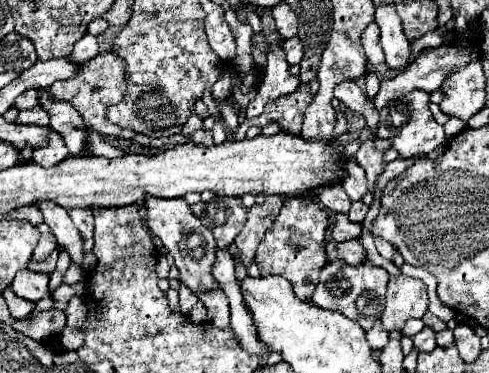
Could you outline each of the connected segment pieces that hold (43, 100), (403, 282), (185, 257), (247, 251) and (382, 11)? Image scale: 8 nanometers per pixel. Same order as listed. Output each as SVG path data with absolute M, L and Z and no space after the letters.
M39 88L39 104L49 112L51 116L51 128L57 130L71 156L79 156L85 150L85 140L87 140L87 130L85 130L85 122L79 116L79 112L67 104L67 102L59 102L51 96L49 88Z
M397 276L389 280L387 302L381 314L383 328L393 332L401 330L409 318L421 318L427 312L427 286L409 276Z
M151 198L151 200L143 202L143 206L147 210L147 226L155 232L155 236L161 238L163 246L175 258L175 266L181 272L183 284L187 288L191 288L193 292L217 288L217 282L211 276L211 266L215 260L217 244L215 244L213 232L207 226L203 226L203 222L191 212L191 206L183 198L179 198L179 200Z
M267 196L263 204L255 204L247 210L247 222L241 230L241 234L235 238L235 244L241 252L241 260L245 266L253 262L253 256L257 252L257 246L267 232L267 228L273 224L281 210L281 204L275 196Z
M393 4L379 6L375 10L375 22L381 28L381 46L385 52L385 64L387 66L405 66L411 56L411 48L409 48L407 36L403 34L401 20L399 20Z

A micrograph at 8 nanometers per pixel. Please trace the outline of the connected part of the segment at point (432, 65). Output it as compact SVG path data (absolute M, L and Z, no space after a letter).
M443 44L443 46L439 46L439 48L427 48L427 50L423 50L423 52L417 56L417 60L415 60L403 74L399 74L399 76L393 78L393 80L389 80L389 78L383 76L389 68L387 68L385 64L381 64L379 70L375 69L375 73L377 72L377 76L381 78L381 90L379 90L379 94L373 98L373 102L375 102L377 108L383 108L389 100L399 98L401 94L405 94L405 92L409 92L409 90L415 90L415 88L423 88L423 90L427 90L427 92L439 90L441 84L443 84L443 80L445 80L451 72L457 72L459 68L465 68L465 66L467 66L467 60L469 60L469 58L471 58L471 50L469 50L469 48L459 48L459 46L453 46L453 44Z

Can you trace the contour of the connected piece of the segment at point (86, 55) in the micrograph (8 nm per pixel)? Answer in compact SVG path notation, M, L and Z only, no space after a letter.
M85 34L83 40L77 40L73 52L69 54L73 64L83 64L95 56L97 56L97 36L91 34Z

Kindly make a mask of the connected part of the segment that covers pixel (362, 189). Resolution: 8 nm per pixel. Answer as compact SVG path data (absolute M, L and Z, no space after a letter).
M351 160L351 164L347 164L347 178L343 180L343 188L351 200L361 200L367 194L365 170L353 160Z

